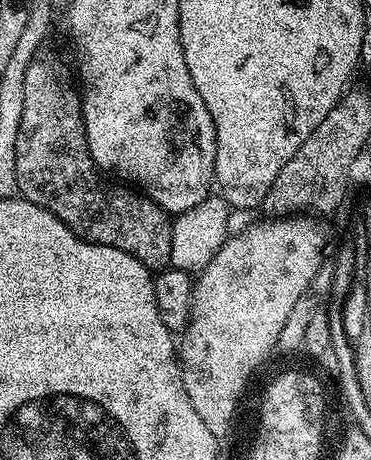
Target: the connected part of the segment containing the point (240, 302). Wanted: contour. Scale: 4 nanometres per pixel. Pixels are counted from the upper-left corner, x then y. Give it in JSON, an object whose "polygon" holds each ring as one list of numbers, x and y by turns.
{"polygon":[[309,214,265,218,269,220,261,220,243,229,238,236,237,233,230,235,219,254,211,258,209,265,200,272,192,285,191,311,181,336,185,337,179,340,181,377,187,398,191,398,191,406,195,406,195,414,199,414,207,430,219,438,224,437,229,427,234,427,235,421,230,415,233,399,241,391,246,376,269,351,273,338,282,333,286,317,290,317,291,310,295,310,295,302,303,298,326,259,325,232,320,222,312,218,317,219]]}

